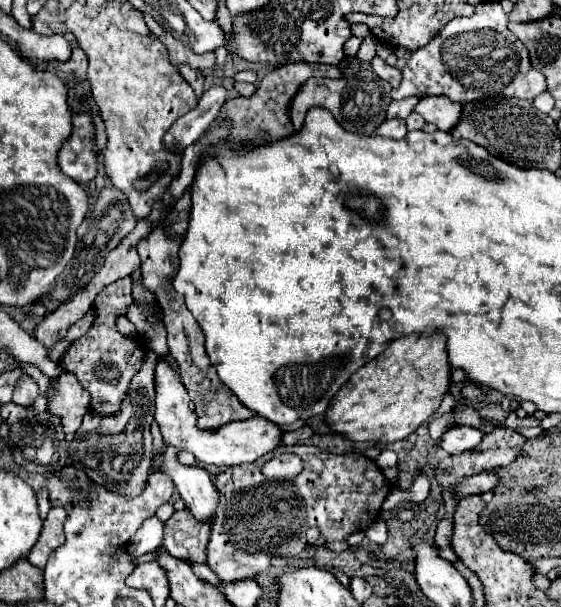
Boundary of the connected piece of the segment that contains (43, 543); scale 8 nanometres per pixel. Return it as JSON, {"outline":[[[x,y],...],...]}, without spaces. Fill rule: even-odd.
{"outline":[[[50,508],[48,518],[44,520],[42,534],[40,534],[38,542],[34,544],[34,548],[26,556],[30,560],[30,564],[34,564],[36,568],[44,568],[48,556],[58,546],[64,544],[64,532],[62,532],[64,520],[66,520],[66,510],[64,508]]]}

